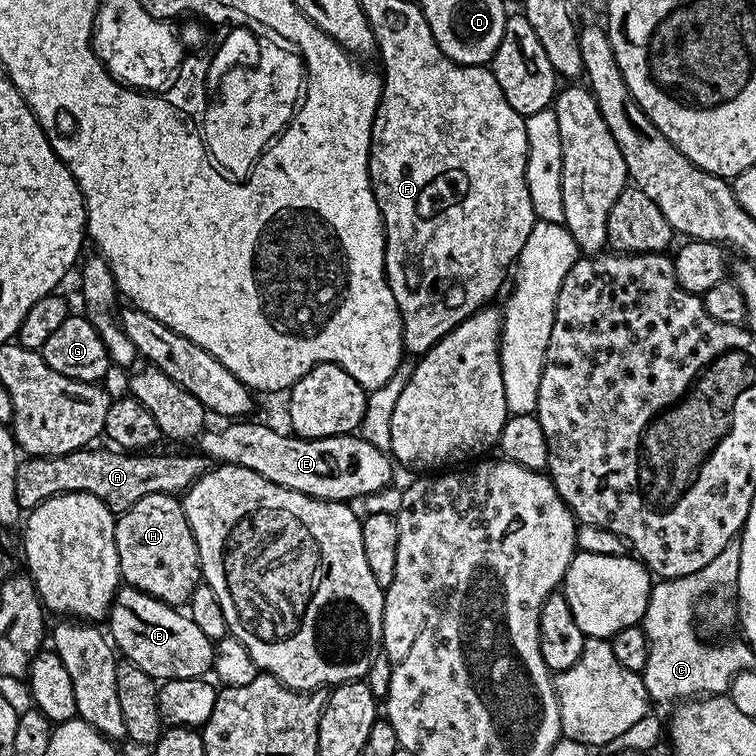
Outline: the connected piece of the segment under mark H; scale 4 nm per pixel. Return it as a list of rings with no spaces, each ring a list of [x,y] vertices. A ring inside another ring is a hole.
[[[150,494],[119,513],[116,545],[120,579],[127,587],[137,588],[162,602],[184,606],[201,583],[200,555],[188,525],[183,503],[176,496]]]

